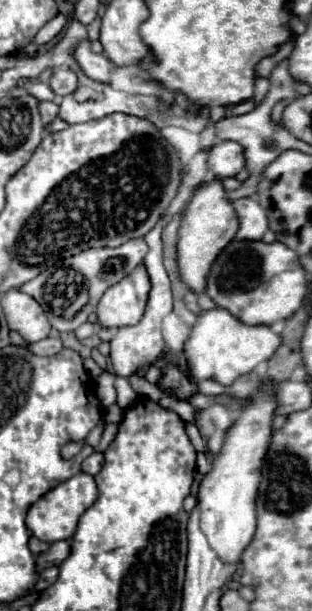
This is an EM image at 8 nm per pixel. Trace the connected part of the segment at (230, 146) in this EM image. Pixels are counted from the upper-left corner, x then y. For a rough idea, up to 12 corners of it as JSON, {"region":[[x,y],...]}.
{"region":[[221,141],[207,167],[219,177],[235,177],[245,165],[241,145]]}

